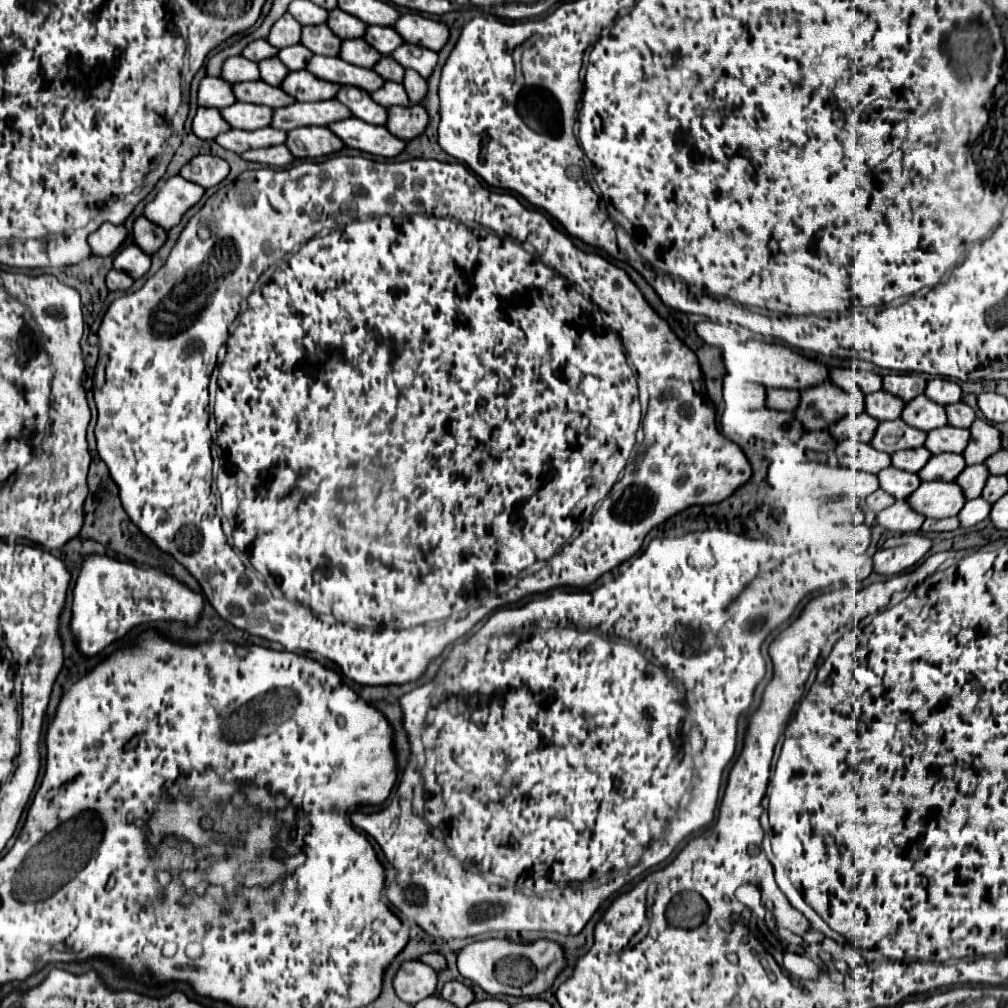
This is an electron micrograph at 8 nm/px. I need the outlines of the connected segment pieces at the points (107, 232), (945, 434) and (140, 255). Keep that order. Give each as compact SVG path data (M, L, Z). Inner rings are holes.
M103 223L91 237L89 245L95 255L107 257L119 249L119 245L127 239L127 229L123 225L113 225L113 223Z
M945 425L945 427L939 427L939 429L933 429L929 431L929 437L925 441L925 447L931 451L931 453L963 453L967 443L969 443L971 435L969 435L969 429L957 429L957 427L951 427L951 425Z
M127 245L117 257L115 257L115 269L131 275L133 279L143 277L151 267L151 257L143 253L137 245Z

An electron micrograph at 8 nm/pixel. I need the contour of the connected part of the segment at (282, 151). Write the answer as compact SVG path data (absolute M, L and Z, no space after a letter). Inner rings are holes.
M285 145L267 147L267 149L249 149L249 151L241 153L241 157L247 159L247 161L255 161L255 163L271 165L271 167L287 167L289 163L295 161L293 153L291 153Z

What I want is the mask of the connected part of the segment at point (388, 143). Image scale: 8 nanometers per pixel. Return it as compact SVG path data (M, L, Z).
M357 117L337 121L329 125L329 129L351 149L359 149L363 153L379 155L379 157L395 157L405 149L405 141L393 137L385 127L365 123Z

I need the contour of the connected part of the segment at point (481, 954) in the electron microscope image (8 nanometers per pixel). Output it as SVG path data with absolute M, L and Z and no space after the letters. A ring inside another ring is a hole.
M485 939L461 949L457 955L457 967L463 977L477 983L489 995L537 997L555 983L555 977L567 967L567 961L563 947L551 939L537 939L533 943Z

